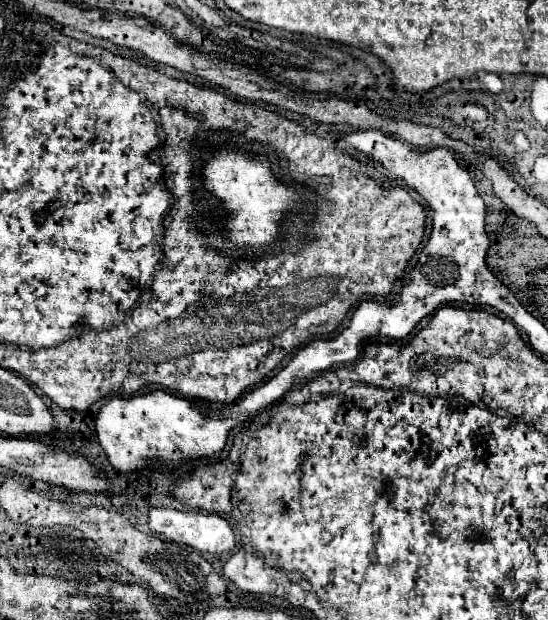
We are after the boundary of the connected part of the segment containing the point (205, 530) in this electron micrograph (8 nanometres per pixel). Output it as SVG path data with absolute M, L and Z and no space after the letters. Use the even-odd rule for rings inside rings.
M152 508L148 514L148 526L152 532L166 536L168 542L178 542L192 546L194 550L200 552L230 552L234 548L234 532L226 518L222 516L210 516L208 512L184 512L184 510L174 510L174 508Z

